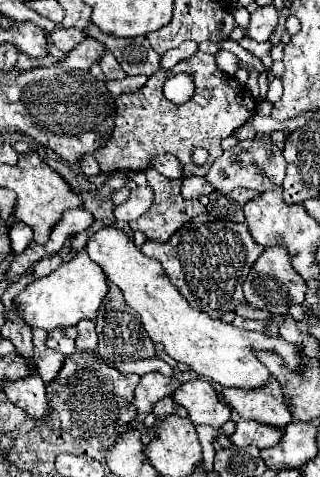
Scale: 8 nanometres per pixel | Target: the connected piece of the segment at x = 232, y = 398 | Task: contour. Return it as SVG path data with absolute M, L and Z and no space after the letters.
M276 377L268 379L264 389L224 389L224 401L242 417L262 421L274 427L284 429L292 421L292 413L288 405L284 405L284 397L280 391L280 383Z

